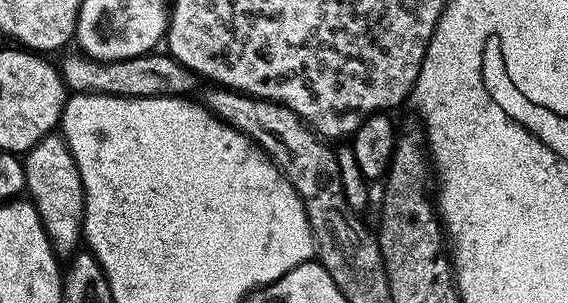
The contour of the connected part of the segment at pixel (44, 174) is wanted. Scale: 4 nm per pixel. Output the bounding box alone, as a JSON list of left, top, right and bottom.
[24,135,85,250]

